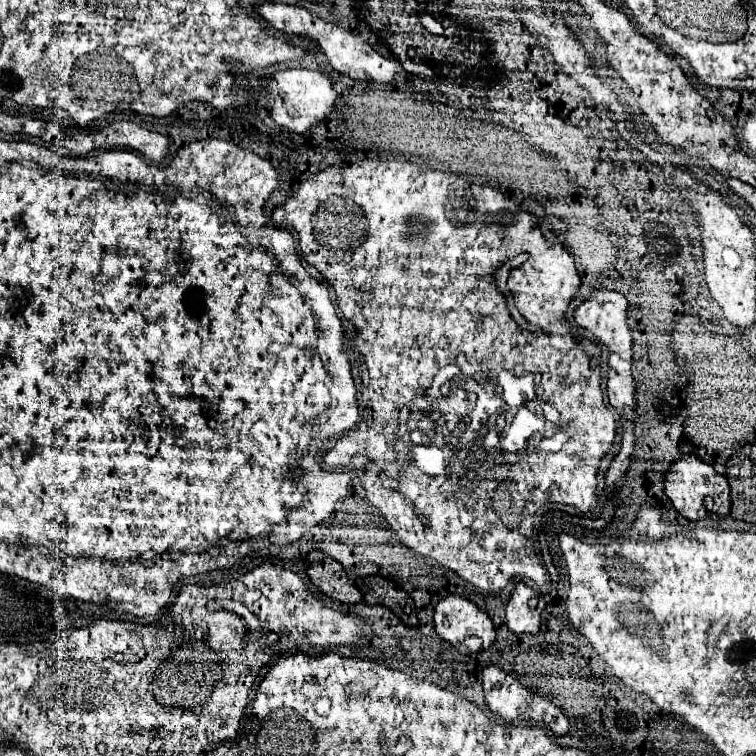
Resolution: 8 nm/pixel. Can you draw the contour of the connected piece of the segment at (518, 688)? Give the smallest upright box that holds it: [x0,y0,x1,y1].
[482,662,570,736]

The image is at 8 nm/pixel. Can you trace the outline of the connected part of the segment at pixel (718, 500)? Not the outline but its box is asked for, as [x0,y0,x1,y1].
[664,454,730,522]

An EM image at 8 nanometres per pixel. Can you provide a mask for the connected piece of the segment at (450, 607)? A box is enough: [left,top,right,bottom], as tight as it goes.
[434,596,496,652]

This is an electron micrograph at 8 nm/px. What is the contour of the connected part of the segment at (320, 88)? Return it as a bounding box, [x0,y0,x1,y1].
[270,68,338,135]

